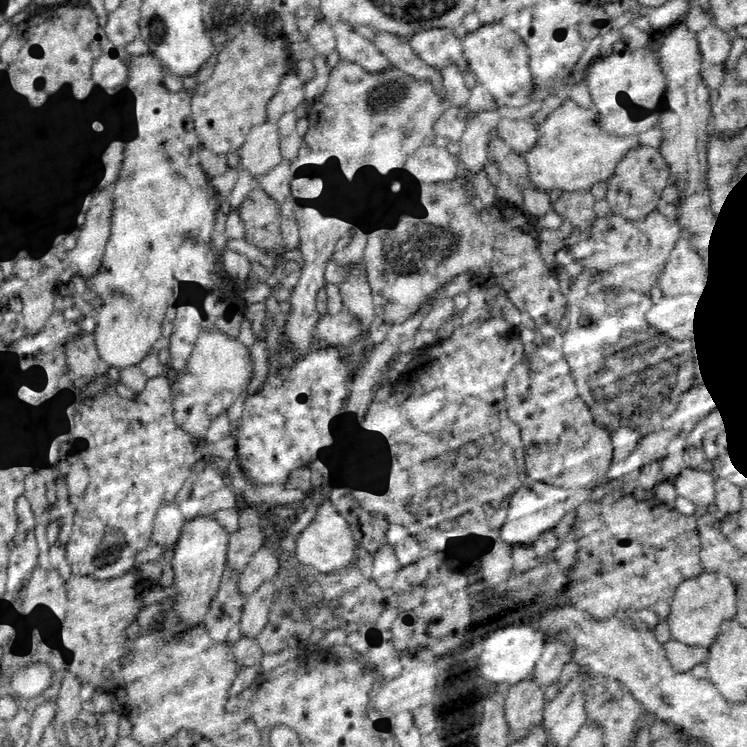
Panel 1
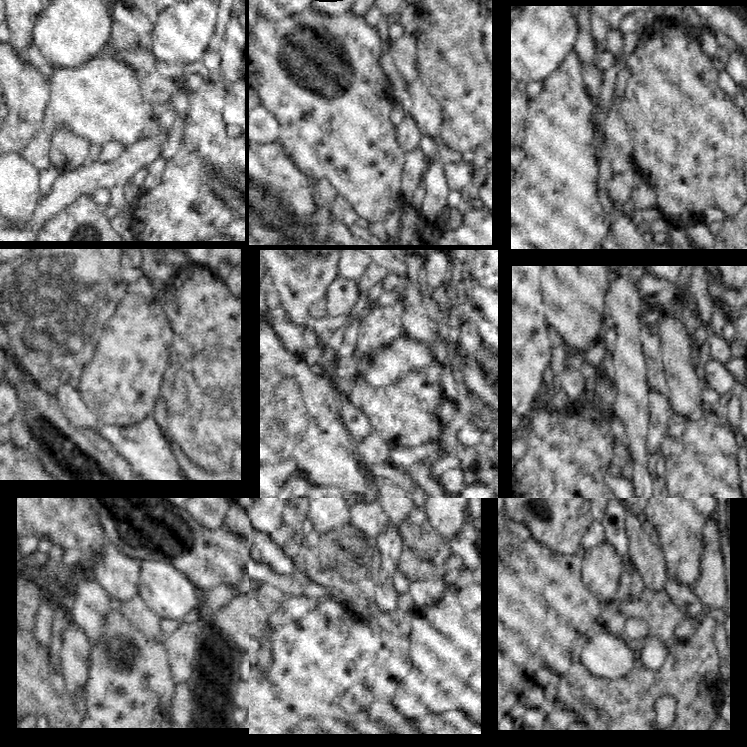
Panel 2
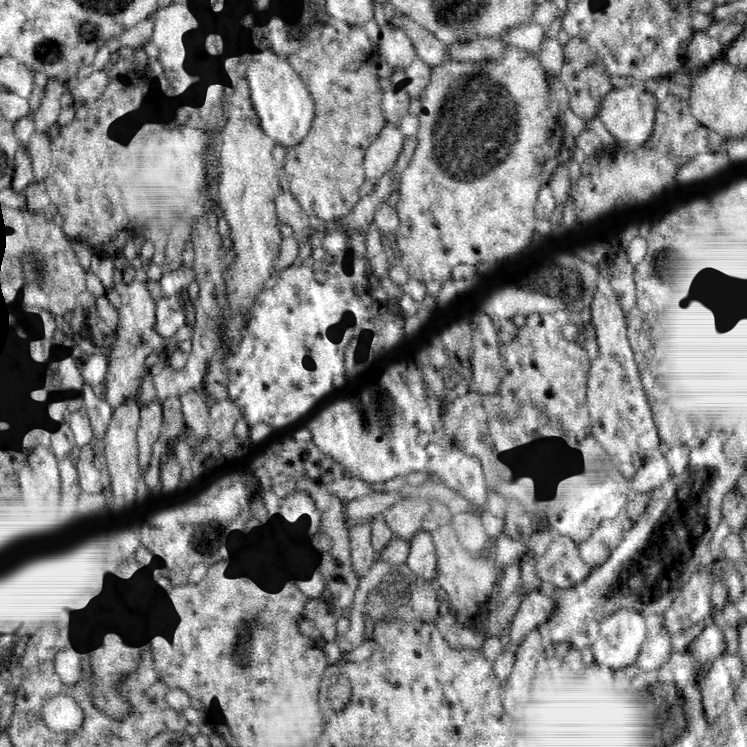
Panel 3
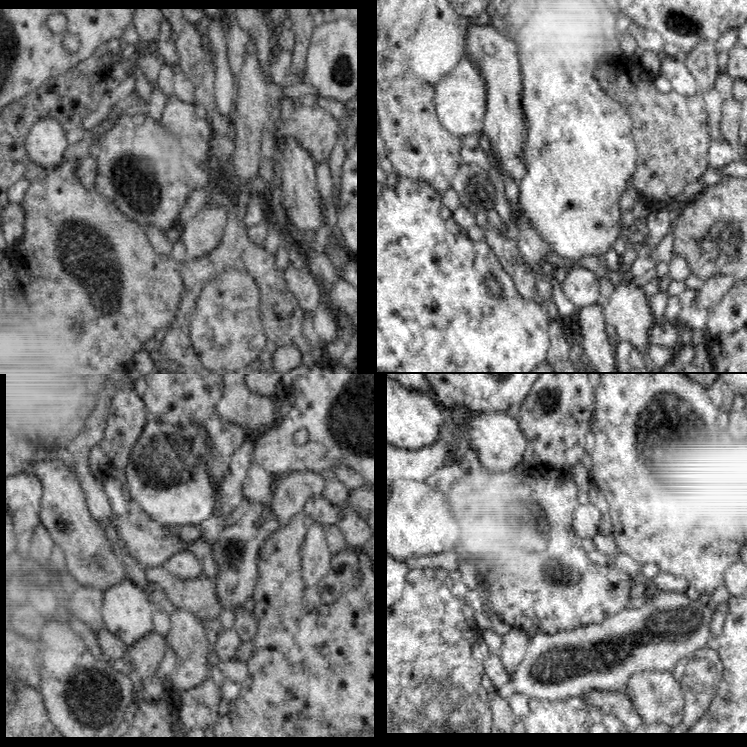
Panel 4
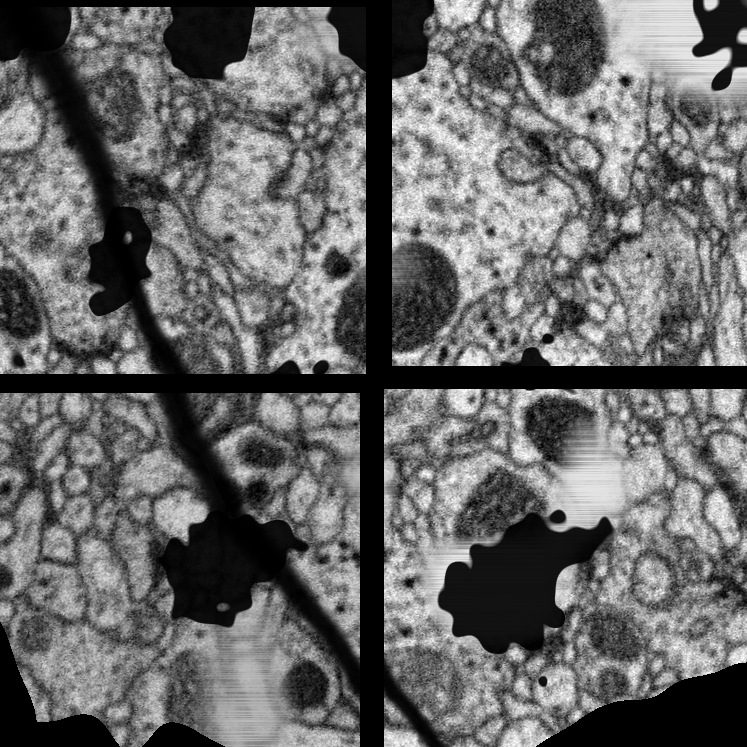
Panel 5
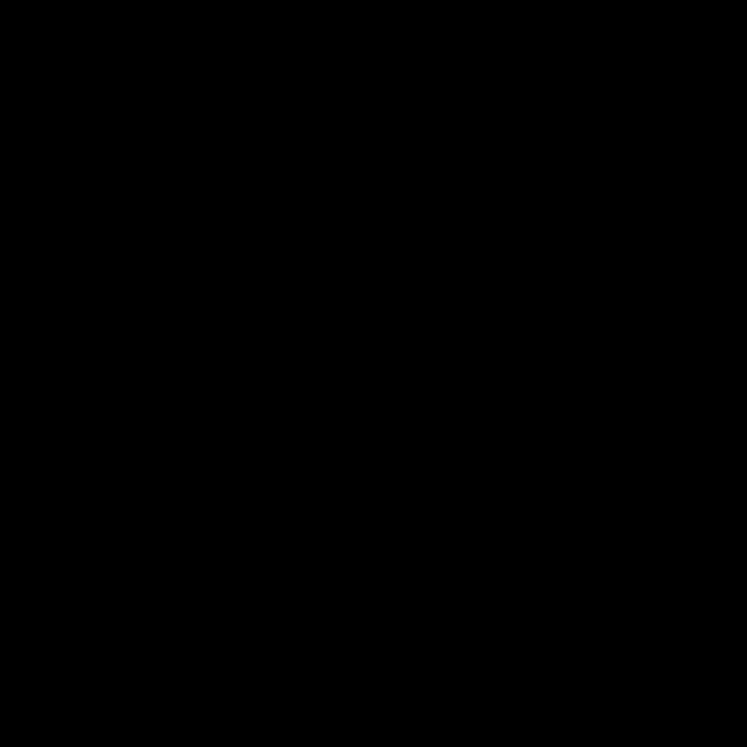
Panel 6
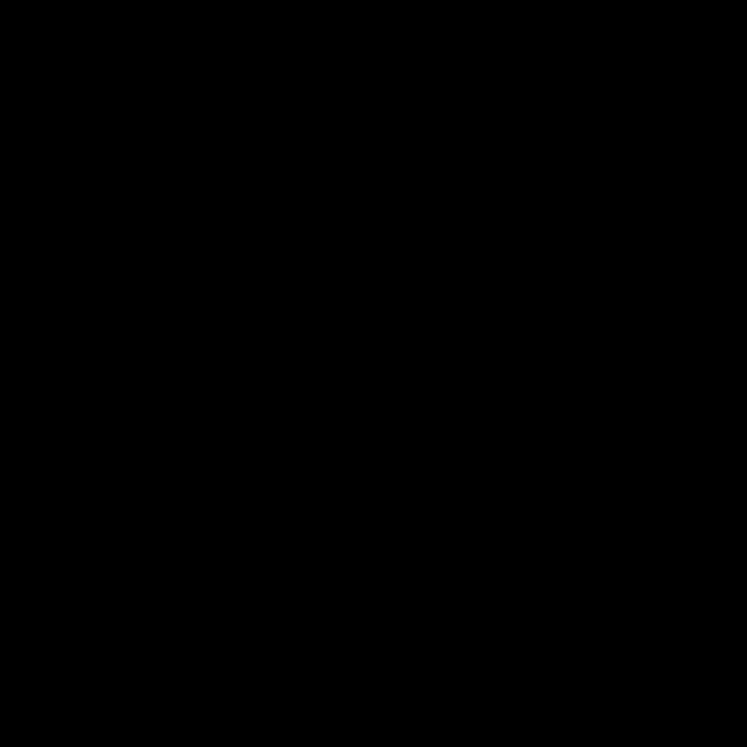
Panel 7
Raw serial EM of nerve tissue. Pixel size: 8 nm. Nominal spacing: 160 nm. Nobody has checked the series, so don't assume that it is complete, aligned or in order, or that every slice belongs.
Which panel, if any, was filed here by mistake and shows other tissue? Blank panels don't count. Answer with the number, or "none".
none

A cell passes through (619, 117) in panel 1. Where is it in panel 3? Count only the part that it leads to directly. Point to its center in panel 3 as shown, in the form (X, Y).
(729, 101)

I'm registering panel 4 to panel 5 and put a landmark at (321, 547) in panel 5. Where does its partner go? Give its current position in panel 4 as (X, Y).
(322, 616)

